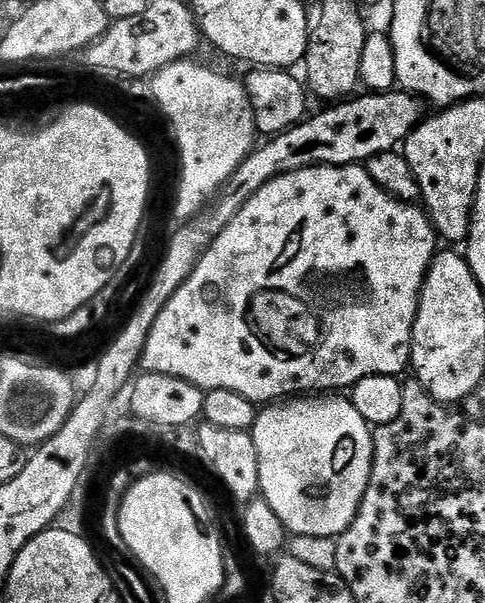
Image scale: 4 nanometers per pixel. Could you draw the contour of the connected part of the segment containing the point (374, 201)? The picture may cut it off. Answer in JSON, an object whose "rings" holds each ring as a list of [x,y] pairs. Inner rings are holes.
{"rings":[[[320,164],[317,168],[301,168],[266,180],[262,188],[248,198],[240,214],[236,214],[236,218],[224,226],[222,233],[194,267],[194,273],[176,289],[174,297],[160,310],[156,322],[150,327],[146,346],[140,353],[141,371],[192,382],[192,386],[202,389],[203,393],[232,390],[232,394],[243,395],[256,406],[266,406],[299,394],[334,394],[353,388],[360,378],[369,376],[401,377],[402,371],[410,368],[410,343],[414,320],[418,316],[418,295],[422,292],[422,282],[430,262],[436,255],[434,225],[425,211],[416,207],[394,199],[381,189],[364,171],[362,164]]]}

